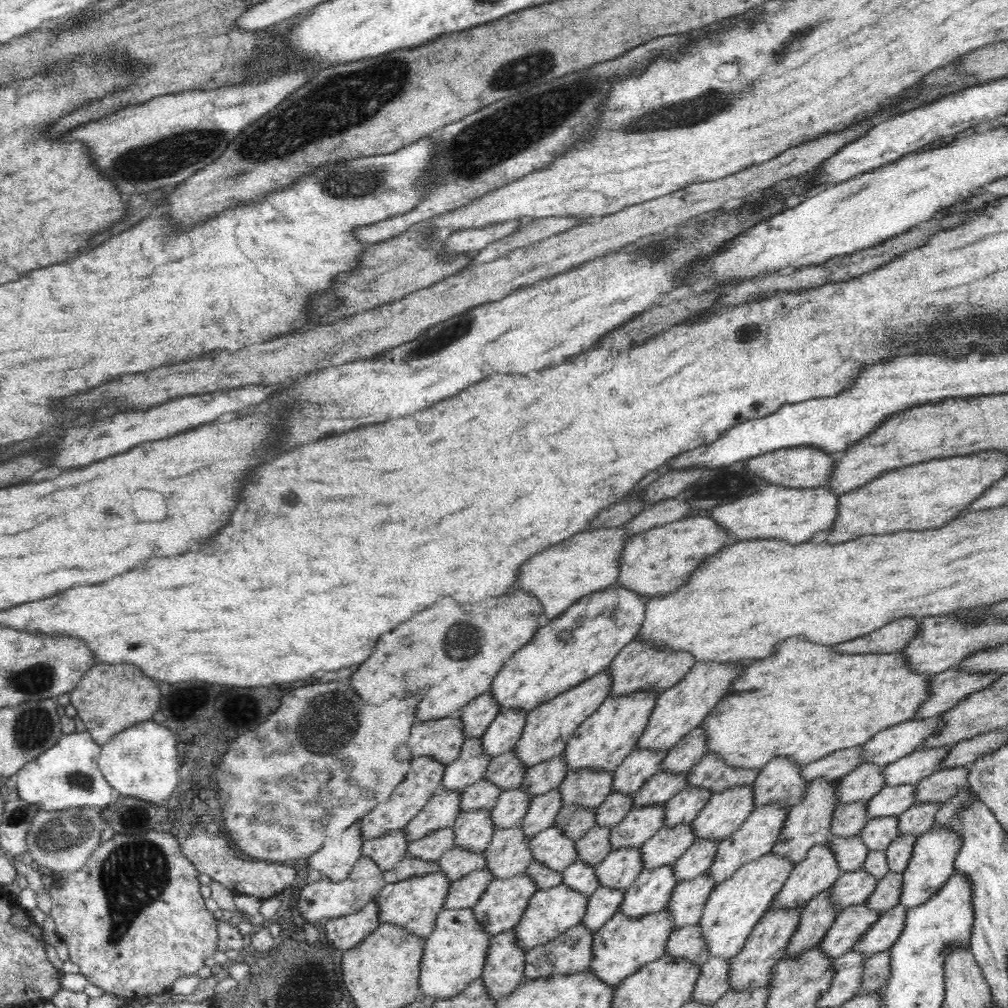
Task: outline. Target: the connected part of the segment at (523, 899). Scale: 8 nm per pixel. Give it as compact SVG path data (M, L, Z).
M520 873L505 879L494 879L472 911L490 936L514 929L524 910L538 890L532 877Z

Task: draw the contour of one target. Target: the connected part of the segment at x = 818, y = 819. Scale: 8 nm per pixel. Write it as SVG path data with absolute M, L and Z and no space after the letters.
M816 778L809 782L808 790L804 792L804 800L789 809L788 816L784 820L784 828L782 828L782 832L780 832L770 853L786 857L796 864L803 861L813 846L827 842L834 837L830 832L830 824L834 810L839 803L834 781Z

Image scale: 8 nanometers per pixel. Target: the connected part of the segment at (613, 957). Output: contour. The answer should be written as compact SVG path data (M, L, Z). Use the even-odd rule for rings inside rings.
M668 909L634 918L616 913L593 933L594 958L589 968L600 980L616 988L626 977L634 975L641 966L664 956L668 936L674 931L672 913Z

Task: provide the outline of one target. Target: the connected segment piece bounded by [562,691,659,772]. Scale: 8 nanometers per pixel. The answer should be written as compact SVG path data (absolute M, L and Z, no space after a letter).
M636 691L629 695L608 697L593 712L568 741L562 754L568 770L614 771L622 761L636 749L638 738L646 730L648 718L656 706L658 691Z

